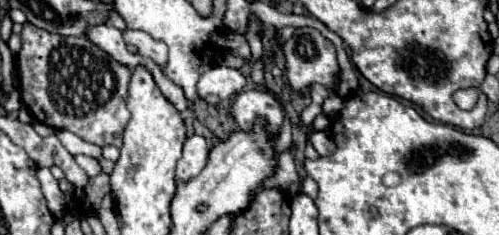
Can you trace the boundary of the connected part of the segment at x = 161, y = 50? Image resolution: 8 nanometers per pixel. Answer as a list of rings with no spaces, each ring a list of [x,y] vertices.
[[[128,29],[128,31],[124,31],[124,41],[130,43],[130,45],[136,45],[138,53],[150,57],[156,65],[160,65],[160,67],[166,65],[166,55],[168,55],[166,45],[162,41],[150,37],[146,31]]]

